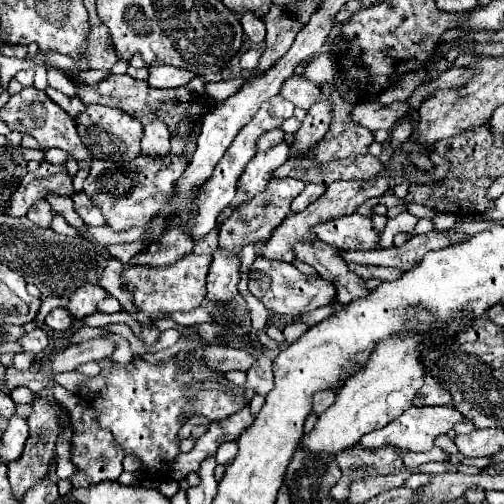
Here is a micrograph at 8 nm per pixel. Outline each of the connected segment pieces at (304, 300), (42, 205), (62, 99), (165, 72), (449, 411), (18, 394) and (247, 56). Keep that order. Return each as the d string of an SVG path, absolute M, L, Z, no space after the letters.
M258 257L252 265L250 279L252 279L252 295L260 299L272 313L278 315L302 315L318 307L332 305L336 301L336 287L330 281L318 275L304 275L290 263L276 263Z
M40 199L30 211L28 211L28 215L26 215L34 225L38 225L38 227L50 227L50 223L52 223L52 209L50 209L50 205L48 205L48 201L46 199Z
M52 87L46 89L46 95L48 95L54 103L58 103L70 117L78 117L78 115L86 109L86 107L80 103L78 97L68 97L68 95L64 95L64 93L52 89Z
M164 65L164 67L150 67L148 85L156 89L176 89L176 87L184 87L190 79L194 79L191 71Z
M446 405L446 407L410 407L408 411L404 411L398 419L394 419L386 427L364 435L360 439L360 443L362 443L362 447L372 447L372 449L394 445L394 447L402 447L402 449L410 449L410 451L428 451L434 447L434 439L438 435L448 433L456 423L462 423L462 421L464 421L464 415L458 409L454 409L452 405Z
M17 387L11 393L11 398L15 403L31 403L35 399L35 395L26 387Z
M248 49L242 57L240 57L240 69L244 71L252 71L254 67L258 67L258 59L260 59L260 55L262 55L262 51L258 51L258 49Z

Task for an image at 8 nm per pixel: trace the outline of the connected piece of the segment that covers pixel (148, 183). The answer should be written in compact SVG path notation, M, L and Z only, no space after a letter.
M140 155L140 159L128 163L94 161L90 175L84 181L84 193L104 211L106 225L110 225L114 231L128 231L132 227L146 225L164 205L172 201L174 183L184 173L184 167L184 155L166 155L164 159L148 159Z

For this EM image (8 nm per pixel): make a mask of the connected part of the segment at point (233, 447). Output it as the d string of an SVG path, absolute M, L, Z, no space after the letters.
M228 441L228 443L222 443L220 447L218 447L218 453L216 453L216 461L222 465L222 463L228 463L228 461L232 461L234 457L236 457L236 453L238 453L238 445L236 445L236 441Z

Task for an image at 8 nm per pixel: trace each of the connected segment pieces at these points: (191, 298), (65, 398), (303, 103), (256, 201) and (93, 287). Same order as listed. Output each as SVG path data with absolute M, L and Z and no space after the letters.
M186 255L180 259L180 263L174 263L172 267L164 267L160 271L150 267L128 267L124 265L124 285L134 295L134 305L150 315L152 319L158 319L160 315L168 315L172 311L192 311L200 305L204 305L206 299L206 279L212 255Z
M54 384L53 395L61 405L68 409L69 418L72 429L72 443L70 443L70 451L74 453L74 457L70 457L70 461L76 467L76 473L70 477L72 487L92 487L98 485L102 481L116 481L122 473L122 459L124 459L124 449L114 441L112 433L108 433L106 429L102 429L98 425L98 413L87 405L83 399L60 386Z
M292 75L292 79L288 79L288 83L284 83L280 95L288 101L292 101L296 107L308 111L314 103L320 101L320 87L316 89L316 85L308 79L304 79L302 75Z
M270 179L268 187L262 193L248 199L248 203L240 205L230 215L230 219L220 227L218 249L228 251L230 255L238 255L244 245L256 243L256 241L266 241L268 235L272 235L272 231L276 229L276 223L280 223L280 219L284 219L284 215L290 213L290 203L302 189L304 189L304 183L298 179Z
M86 283L86 285L78 287L74 291L74 295L70 297L68 311L74 315L74 319L82 321L82 317L96 313L96 305L106 297L110 297L110 295L104 287L100 287L96 283Z

